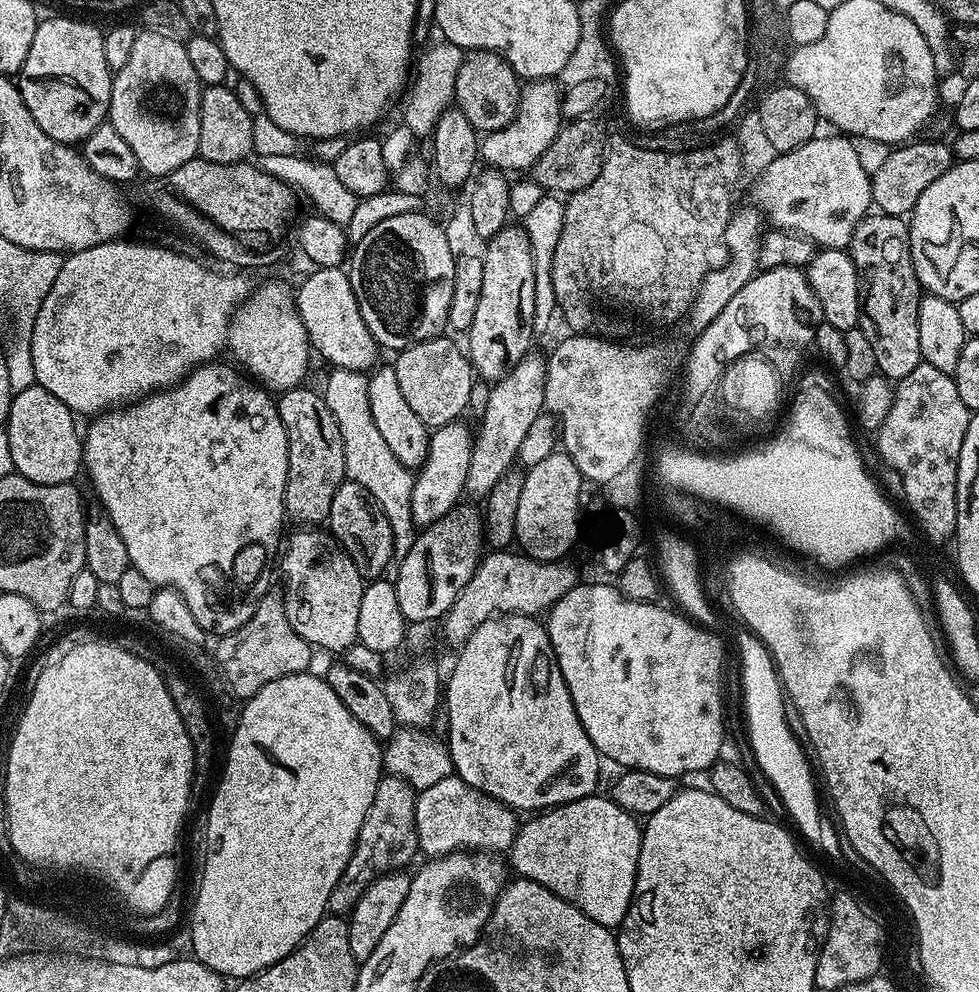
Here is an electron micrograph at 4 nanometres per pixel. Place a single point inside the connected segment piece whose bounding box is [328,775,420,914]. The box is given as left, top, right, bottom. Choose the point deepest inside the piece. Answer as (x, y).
(388, 841)

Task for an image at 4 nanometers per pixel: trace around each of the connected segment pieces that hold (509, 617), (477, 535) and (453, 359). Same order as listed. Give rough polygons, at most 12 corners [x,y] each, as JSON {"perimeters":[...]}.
{"perimeters":[[[536,616],[446,676],[455,775],[513,810],[593,795],[600,751]],[[453,511],[400,561],[408,624],[446,615],[482,559],[481,521]],[[451,335],[401,348],[406,403],[430,430],[468,411],[472,362]]]}

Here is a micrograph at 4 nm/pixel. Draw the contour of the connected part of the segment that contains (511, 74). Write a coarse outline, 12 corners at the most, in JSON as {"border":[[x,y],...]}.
{"border":[[472,50],[454,100],[477,133],[516,116],[522,81],[496,52]]}

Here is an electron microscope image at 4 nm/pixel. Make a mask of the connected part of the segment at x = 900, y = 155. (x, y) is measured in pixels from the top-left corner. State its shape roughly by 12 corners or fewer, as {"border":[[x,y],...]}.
{"border":[[909,142],[871,173],[872,202],[907,217],[954,163],[945,144]]}

